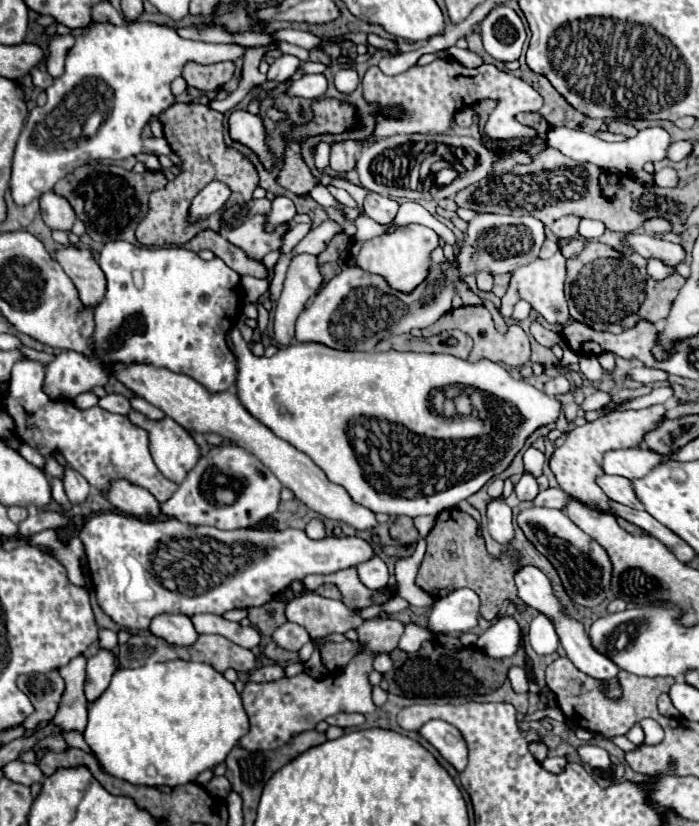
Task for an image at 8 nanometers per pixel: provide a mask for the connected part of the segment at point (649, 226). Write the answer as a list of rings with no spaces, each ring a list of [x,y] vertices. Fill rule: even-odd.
[[[648,218],[648,220],[644,220],[642,228],[648,234],[654,234],[654,232],[668,232],[670,230],[670,224],[664,218]]]

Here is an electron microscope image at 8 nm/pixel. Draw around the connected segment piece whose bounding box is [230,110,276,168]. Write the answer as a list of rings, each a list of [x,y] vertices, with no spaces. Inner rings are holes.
[[[234,110],[230,116],[230,136],[236,142],[242,142],[250,146],[258,158],[264,162],[266,168],[274,168],[276,160],[272,158],[268,146],[266,146],[266,128],[260,116],[248,114],[246,110]]]

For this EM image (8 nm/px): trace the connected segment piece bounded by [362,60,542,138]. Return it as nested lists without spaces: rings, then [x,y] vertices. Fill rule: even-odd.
[[[436,60],[428,66],[414,66],[402,74],[386,76],[378,66],[368,68],[368,72],[362,78],[364,98],[368,102],[378,102],[382,106],[404,106],[406,114],[402,120],[384,120],[378,118],[376,124],[376,136],[386,138],[392,134],[414,134],[414,132],[446,132],[450,126],[450,120],[458,110],[464,106],[472,106],[480,100],[494,98],[498,100],[498,106],[518,114],[518,112],[534,112],[542,106],[542,96],[528,86],[522,78],[502,72],[492,64],[484,64],[480,68],[464,68],[456,60]]]

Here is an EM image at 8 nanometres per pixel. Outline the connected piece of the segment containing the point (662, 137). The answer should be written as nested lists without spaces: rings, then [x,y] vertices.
[[[650,126],[644,130],[638,130],[638,134],[634,138],[626,138],[622,142],[604,142],[600,138],[596,138],[594,134],[586,134],[582,130],[572,130],[572,128],[550,128],[548,138],[546,138],[548,146],[558,148],[564,156],[576,160],[576,162],[592,162],[596,166],[600,166],[602,170],[610,170],[616,168],[622,174],[634,176],[638,170],[642,170],[642,166],[646,162],[660,162],[664,160],[664,152],[670,144],[670,134],[660,128],[660,126]]]

